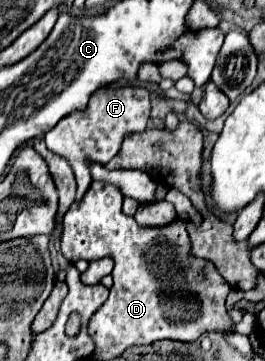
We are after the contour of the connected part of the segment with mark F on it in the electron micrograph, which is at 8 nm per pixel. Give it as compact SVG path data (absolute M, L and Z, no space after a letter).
M112 85L112 87L102 87L100 91L94 91L84 111L74 111L74 115L66 115L64 119L60 119L56 127L52 127L52 131L44 135L48 149L68 159L70 167L74 169L74 175L78 181L76 201L80 201L86 195L92 183L88 163L97 162L103 165L108 163L118 153L124 135L134 133L134 131L138 133L144 131L148 119L150 119L150 97L144 87L132 87L132 85L114 87Z

